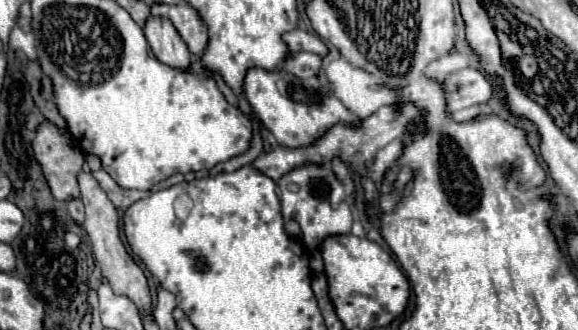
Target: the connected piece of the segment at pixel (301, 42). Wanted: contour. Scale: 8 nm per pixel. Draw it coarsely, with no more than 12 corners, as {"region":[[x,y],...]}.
{"region":[[287,31],[283,41],[291,53],[309,51],[321,57],[327,53],[317,35]]}

